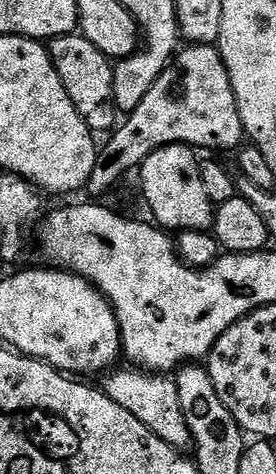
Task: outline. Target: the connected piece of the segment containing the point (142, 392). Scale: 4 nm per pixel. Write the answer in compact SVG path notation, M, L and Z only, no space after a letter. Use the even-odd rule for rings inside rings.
M133 366L125 367L111 371L105 377L107 380L101 381L102 391L108 398L112 398L112 402L116 402L116 406L124 406L124 410L140 418L140 422L144 422L144 426L148 426L148 430L152 430L156 438L164 438L164 442L168 442L176 449L189 449L192 441L188 430L188 418L184 418L184 410L180 410L180 390L177 379L166 374L144 372Z

